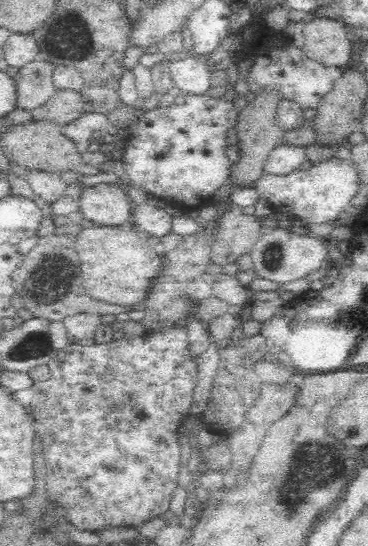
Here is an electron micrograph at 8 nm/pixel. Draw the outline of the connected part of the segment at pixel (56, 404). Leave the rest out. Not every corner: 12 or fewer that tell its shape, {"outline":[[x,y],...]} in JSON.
{"outline":[[186,329],[69,343],[34,382],[49,500],[166,516]]}

